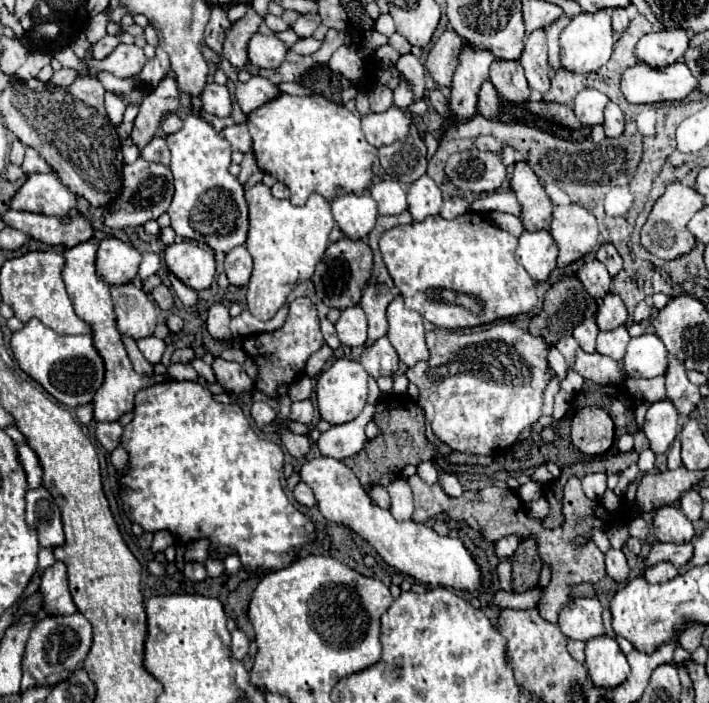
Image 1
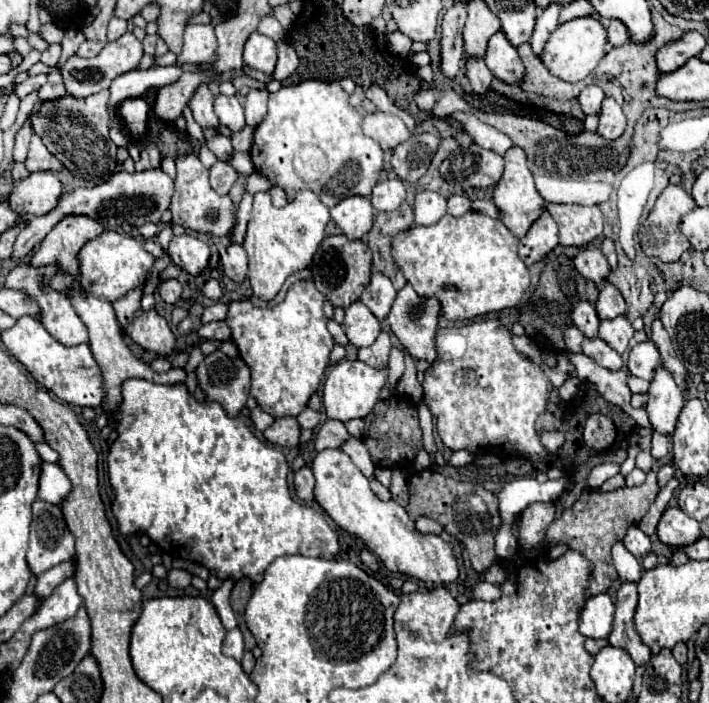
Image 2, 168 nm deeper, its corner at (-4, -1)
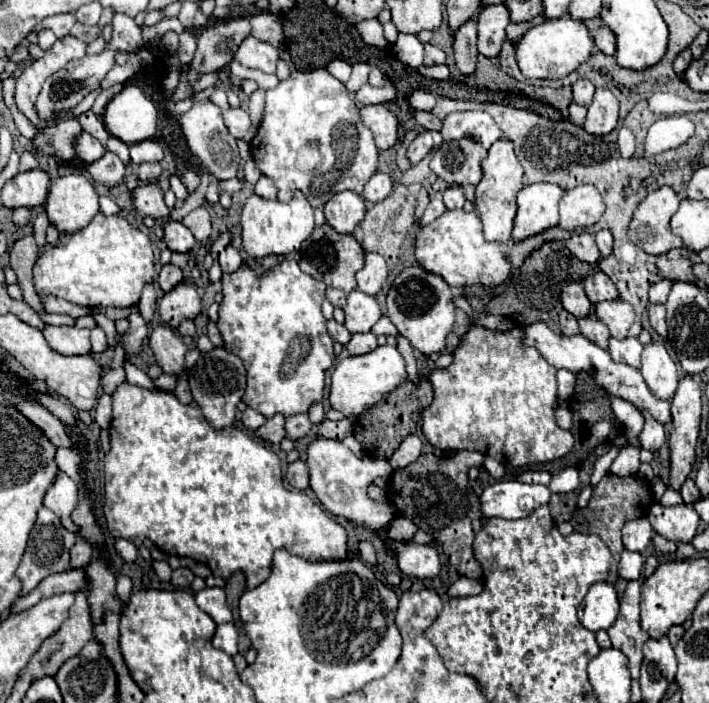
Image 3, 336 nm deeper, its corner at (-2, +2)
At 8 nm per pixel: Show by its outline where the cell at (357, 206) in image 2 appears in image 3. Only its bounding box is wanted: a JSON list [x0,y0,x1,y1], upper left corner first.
[324,192,364,234]

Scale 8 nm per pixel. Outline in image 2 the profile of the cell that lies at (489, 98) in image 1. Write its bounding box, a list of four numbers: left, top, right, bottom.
[466,61,494,95]

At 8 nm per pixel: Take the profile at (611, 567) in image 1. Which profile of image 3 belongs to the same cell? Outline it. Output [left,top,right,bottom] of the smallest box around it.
[608,580,650,678]

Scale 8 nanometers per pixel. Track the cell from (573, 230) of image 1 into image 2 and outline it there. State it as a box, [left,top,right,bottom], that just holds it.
[548,205,604,247]

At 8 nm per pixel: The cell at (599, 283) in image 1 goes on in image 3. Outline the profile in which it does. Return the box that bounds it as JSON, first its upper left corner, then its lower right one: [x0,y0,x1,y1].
[566,232,600,264]

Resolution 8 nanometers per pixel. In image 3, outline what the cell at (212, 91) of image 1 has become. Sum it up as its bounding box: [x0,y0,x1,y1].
[224,108,250,140]

